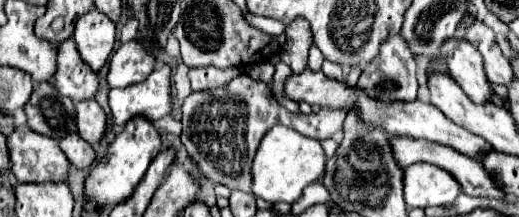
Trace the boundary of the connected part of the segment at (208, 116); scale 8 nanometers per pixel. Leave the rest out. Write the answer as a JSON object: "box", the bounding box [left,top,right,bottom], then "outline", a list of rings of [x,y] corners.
{"box":[181,73,345,193],"outline":[[[241,73],[231,79],[221,91],[199,91],[191,93],[185,99],[181,117],[181,143],[185,145],[189,157],[199,165],[203,177],[227,185],[229,189],[243,189],[251,193],[251,161],[257,153],[259,141],[273,125],[281,123],[285,127],[303,131],[307,137],[323,141],[341,131],[343,119],[345,113],[335,113],[331,109],[321,109],[319,113],[311,115],[289,113],[273,99],[267,83],[255,81]]]}

